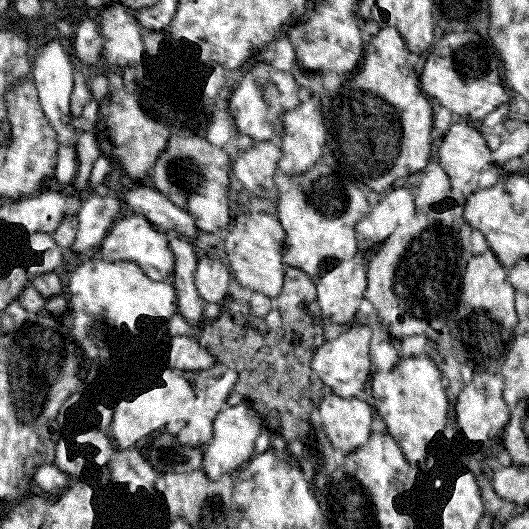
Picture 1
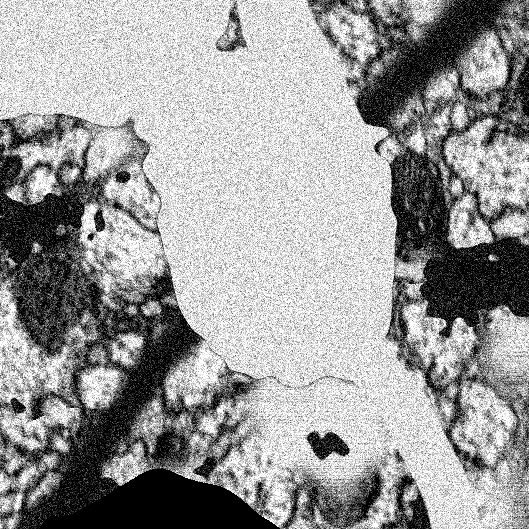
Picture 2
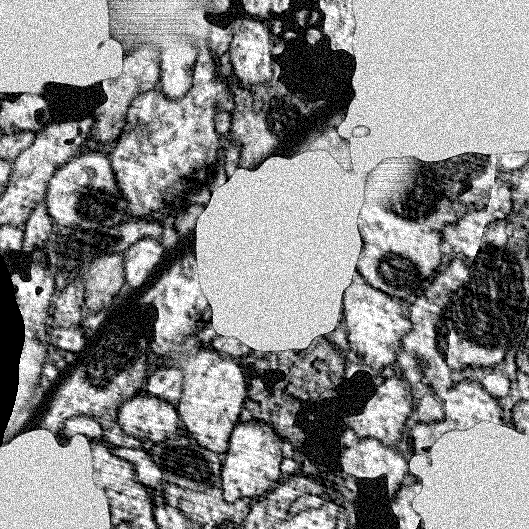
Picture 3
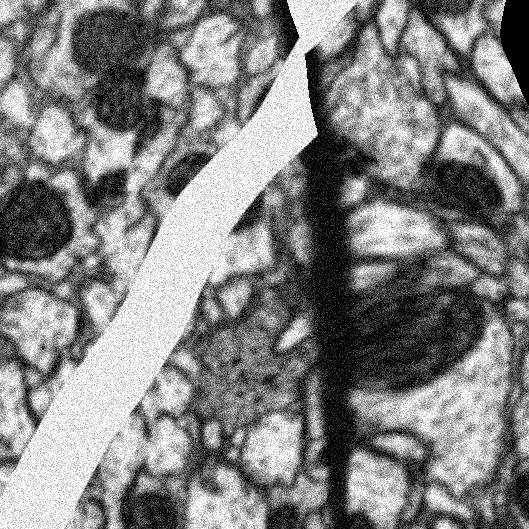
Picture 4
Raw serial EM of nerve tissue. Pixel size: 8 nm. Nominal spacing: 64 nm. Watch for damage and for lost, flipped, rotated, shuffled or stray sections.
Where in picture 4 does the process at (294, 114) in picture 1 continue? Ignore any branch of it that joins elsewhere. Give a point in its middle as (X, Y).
(165, 79)

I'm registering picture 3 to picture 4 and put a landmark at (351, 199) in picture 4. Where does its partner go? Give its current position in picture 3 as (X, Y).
(167, 234)

